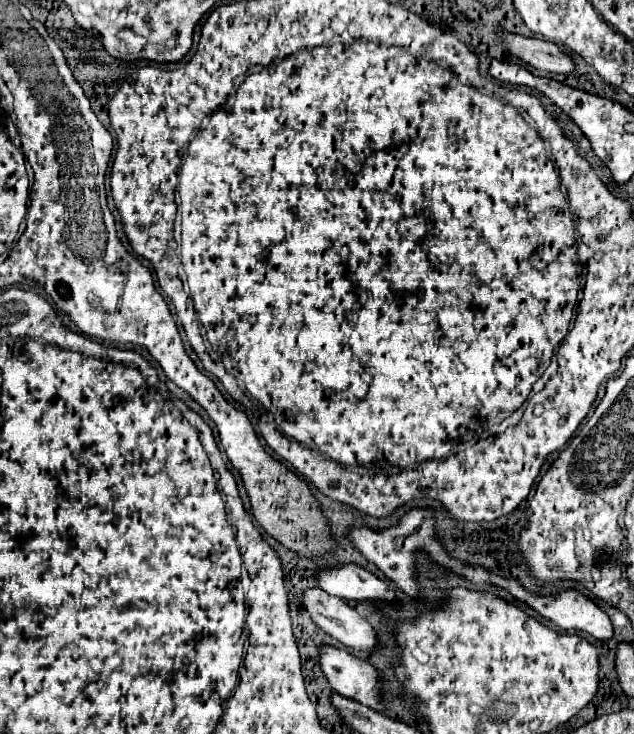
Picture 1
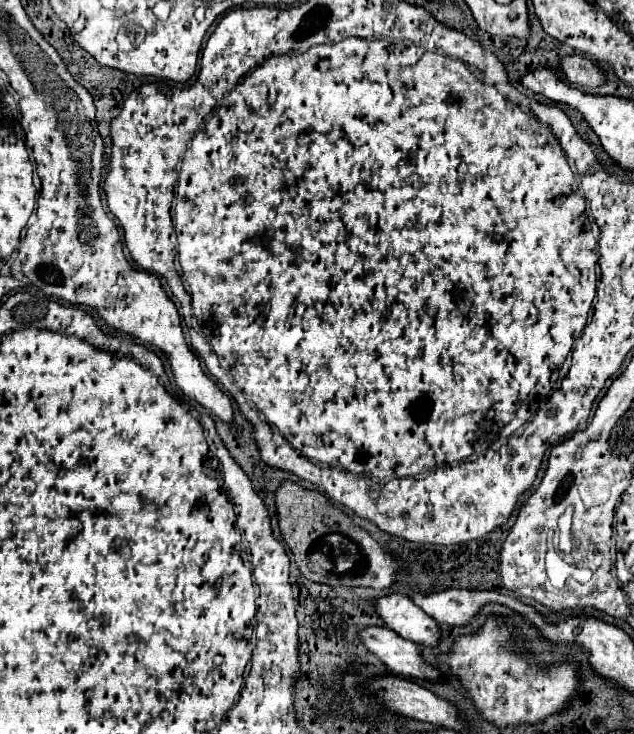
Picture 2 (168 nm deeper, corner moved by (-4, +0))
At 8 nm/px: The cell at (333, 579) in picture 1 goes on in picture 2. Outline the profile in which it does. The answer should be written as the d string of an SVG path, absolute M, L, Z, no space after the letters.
M400 592L374 600L376 614L386 622L388 628L398 632L402 638L420 642L424 646L436 646L440 632L434 618L418 608L410 598Z

